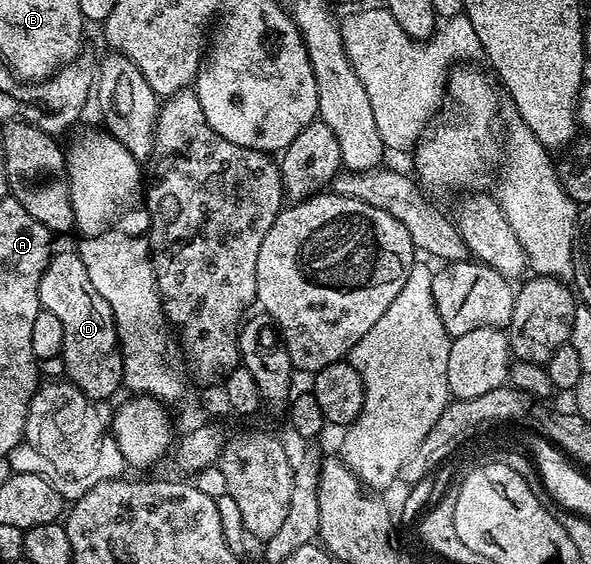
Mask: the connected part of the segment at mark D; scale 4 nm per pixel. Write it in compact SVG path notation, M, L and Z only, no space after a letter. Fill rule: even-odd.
M75 250L53 254L49 259L42 279L38 285L38 297L43 310L54 313L58 321L62 321L62 337L64 349L62 360L68 370L67 378L93 401L108 399L116 390L121 390L124 382L124 358L120 356L120 341L116 338L116 322L112 316L110 305L102 301L102 293L94 289L90 281L90 273L86 273L86 265L82 265L79 254Z

